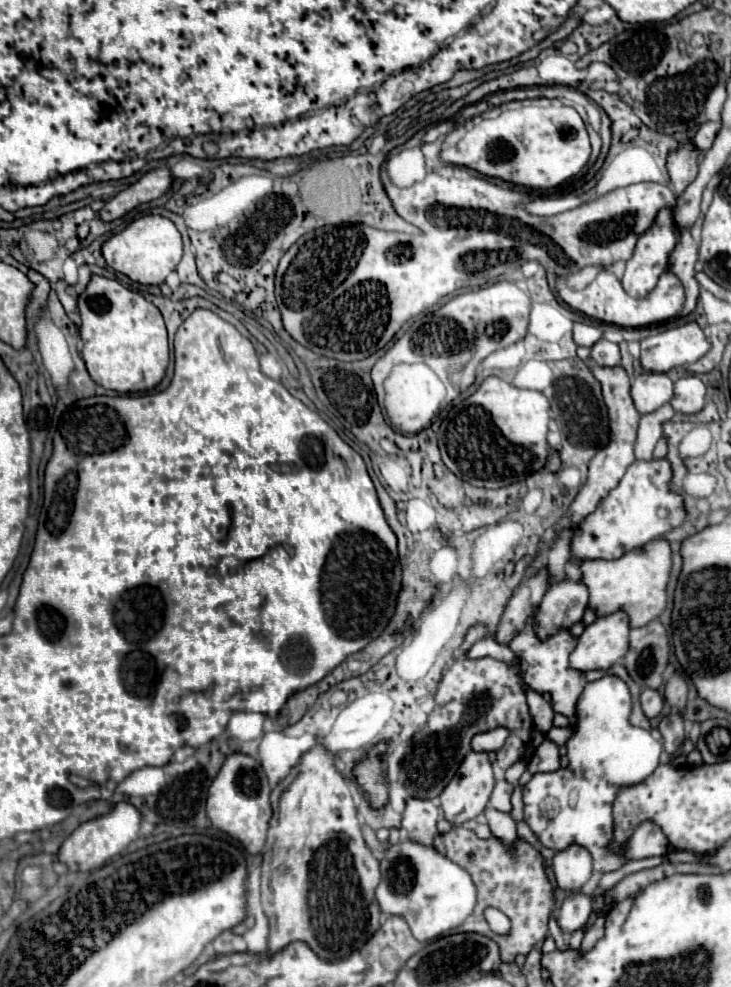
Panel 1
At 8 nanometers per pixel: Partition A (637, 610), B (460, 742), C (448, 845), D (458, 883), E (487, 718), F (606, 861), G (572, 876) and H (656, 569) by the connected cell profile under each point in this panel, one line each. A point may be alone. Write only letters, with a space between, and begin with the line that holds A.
A H
B E
C
D
F
G

